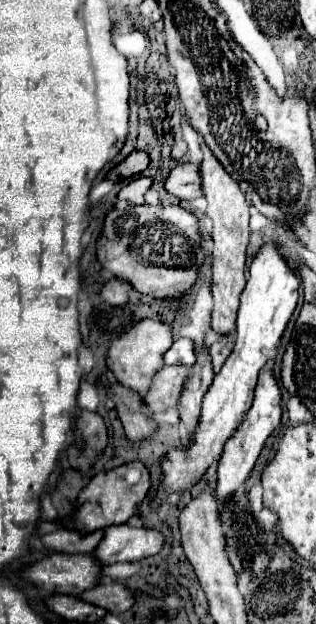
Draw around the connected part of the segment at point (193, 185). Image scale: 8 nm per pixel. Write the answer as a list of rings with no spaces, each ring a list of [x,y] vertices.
[[[185,163],[185,165],[177,165],[167,181],[165,181],[165,189],[169,193],[173,193],[179,199],[197,199],[203,197],[201,191],[201,173],[197,165]]]

